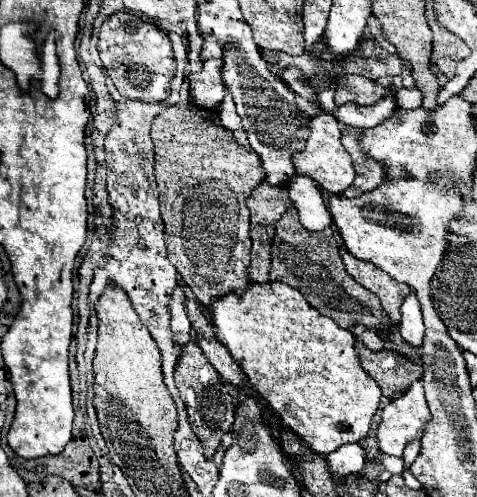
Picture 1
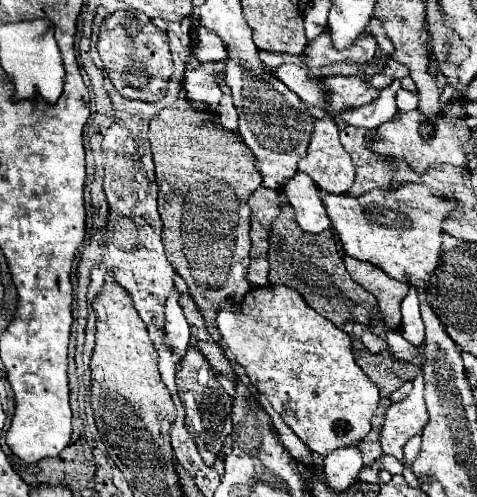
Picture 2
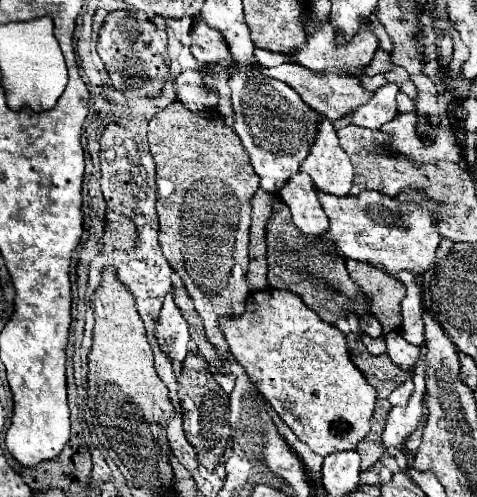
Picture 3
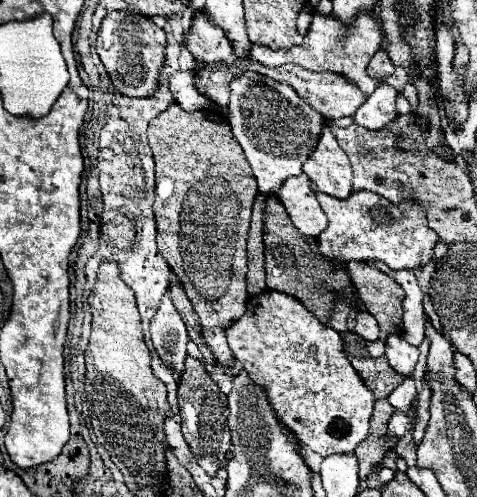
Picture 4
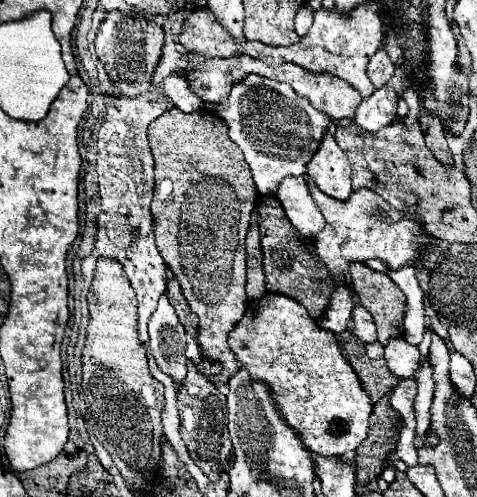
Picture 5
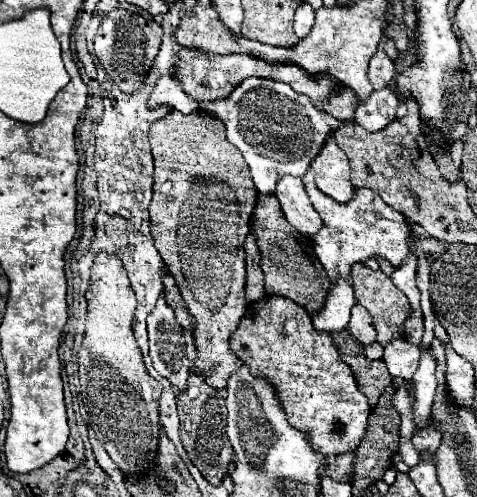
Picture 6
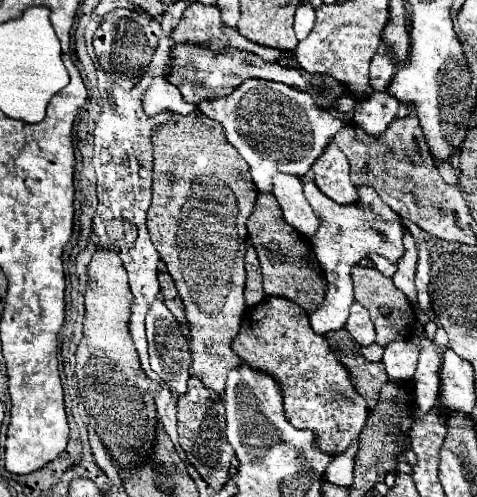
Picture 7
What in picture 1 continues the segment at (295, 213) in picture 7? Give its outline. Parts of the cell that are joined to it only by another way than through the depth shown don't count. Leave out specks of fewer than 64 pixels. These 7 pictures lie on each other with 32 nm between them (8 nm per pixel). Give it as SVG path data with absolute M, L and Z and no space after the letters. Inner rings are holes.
M292 176L292 180L288 182L288 192L304 228L314 232L330 226L332 216L328 214L328 206L314 180L308 180L306 176Z

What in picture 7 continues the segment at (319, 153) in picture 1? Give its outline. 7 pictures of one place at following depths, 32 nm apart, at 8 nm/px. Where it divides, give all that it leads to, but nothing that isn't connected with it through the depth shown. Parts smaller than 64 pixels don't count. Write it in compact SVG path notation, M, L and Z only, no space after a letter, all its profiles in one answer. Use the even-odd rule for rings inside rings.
M330 140L322 156L312 164L316 186L334 202L350 204L356 202L356 186L350 182L350 164L344 152Z

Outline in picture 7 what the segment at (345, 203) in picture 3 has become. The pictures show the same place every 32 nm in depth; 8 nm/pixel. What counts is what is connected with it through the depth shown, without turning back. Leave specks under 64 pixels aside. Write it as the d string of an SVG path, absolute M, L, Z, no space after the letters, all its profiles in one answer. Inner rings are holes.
M312 180L304 182L304 194L320 218L320 228L310 238L310 242L328 280L326 298L322 306L310 314L310 324L316 334L326 334L346 326L350 306L355 301L351 277L352 266L358 264L360 260L366 260L370 254L380 254L388 258L392 264L398 264L406 252L402 244L406 226L402 224L402 218L388 204L382 202L382 198L374 192L374 188L368 186L360 186L358 200L348 206L340 206L334 200L328 200L328 196L324 196L316 188L316 184L312 184Z

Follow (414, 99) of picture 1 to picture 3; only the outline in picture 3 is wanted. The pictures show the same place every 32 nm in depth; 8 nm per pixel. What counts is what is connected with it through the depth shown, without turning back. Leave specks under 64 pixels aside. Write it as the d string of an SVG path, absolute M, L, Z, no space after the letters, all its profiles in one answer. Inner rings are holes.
M401 90L396 96L397 110L399 113L415 111L414 101Z

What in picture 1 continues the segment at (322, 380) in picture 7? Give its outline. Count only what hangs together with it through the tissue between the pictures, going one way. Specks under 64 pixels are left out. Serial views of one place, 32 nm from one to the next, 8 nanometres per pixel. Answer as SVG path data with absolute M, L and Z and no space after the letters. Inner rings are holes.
M250 282L244 292L228 292L210 304L212 324L218 338L240 364L256 392L272 406L282 422L294 430L312 450L330 454L348 442L358 442L370 428L372 414L378 410L382 390L376 380L360 366L356 336L340 328L334 320L322 316L306 298L284 282Z

